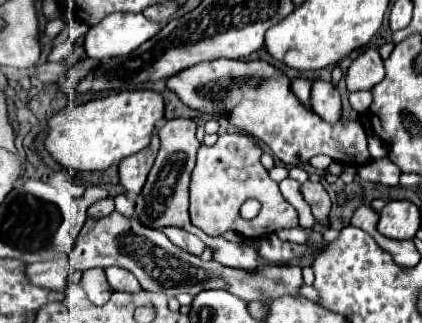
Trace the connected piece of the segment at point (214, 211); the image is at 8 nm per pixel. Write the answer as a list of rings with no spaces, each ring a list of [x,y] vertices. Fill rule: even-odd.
[[[242,132],[222,134],[214,146],[200,146],[190,186],[190,218],[208,236],[222,236],[226,230],[234,230],[244,238],[260,238],[278,228],[298,226],[296,208],[284,200],[278,184],[268,178],[266,168],[258,162],[258,144]],[[248,198],[256,198],[262,204],[254,220],[240,216],[240,206]]]

